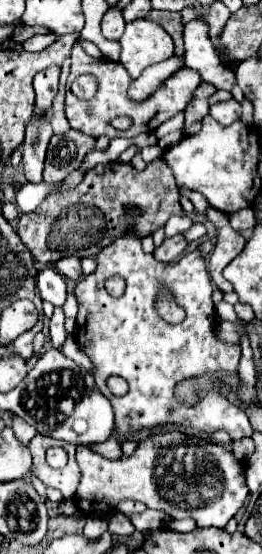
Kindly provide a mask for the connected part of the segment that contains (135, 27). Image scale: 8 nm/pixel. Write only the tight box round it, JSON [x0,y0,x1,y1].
[119,19,175,79]

